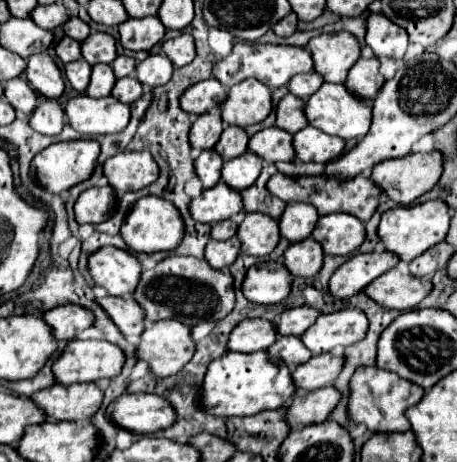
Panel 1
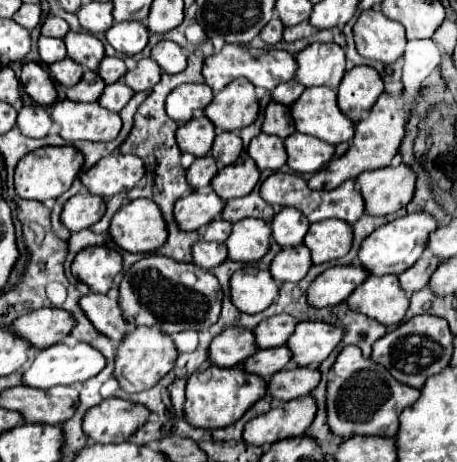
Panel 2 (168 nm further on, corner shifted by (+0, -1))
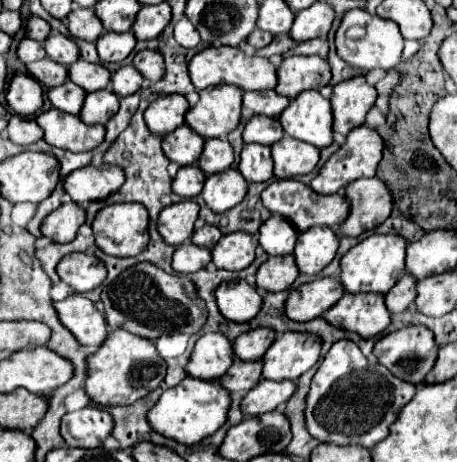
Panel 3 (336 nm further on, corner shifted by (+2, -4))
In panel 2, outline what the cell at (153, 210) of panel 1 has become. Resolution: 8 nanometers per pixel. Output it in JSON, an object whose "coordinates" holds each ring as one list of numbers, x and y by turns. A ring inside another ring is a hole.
{"coordinates":[[138,198,138,200,124,204,114,214,112,224,110,224,110,236,114,244,128,252,140,252,140,254,156,252,158,246,166,242,166,234,168,230,166,230,166,220,162,218,162,210,158,210,158,206,154,206,154,202,150,202,148,198]]}

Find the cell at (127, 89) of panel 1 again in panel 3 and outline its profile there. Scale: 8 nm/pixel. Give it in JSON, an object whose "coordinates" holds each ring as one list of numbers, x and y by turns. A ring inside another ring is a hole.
{"coordinates":[[112,89,86,93,84,105,80,109,80,121,84,121,86,125,106,125,108,119,116,115,118,105,120,99,116,93,112,93]]}

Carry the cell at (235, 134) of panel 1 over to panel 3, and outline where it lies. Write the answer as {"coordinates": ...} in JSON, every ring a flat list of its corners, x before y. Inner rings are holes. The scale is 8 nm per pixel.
{"coordinates":[[206,139,204,151,198,159,198,167,212,175,212,173,222,173,226,171,234,161,232,145,226,139]]}

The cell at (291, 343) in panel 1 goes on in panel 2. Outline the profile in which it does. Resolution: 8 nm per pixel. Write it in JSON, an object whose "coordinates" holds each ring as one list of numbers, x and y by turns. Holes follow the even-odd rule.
{"coordinates":[[286,346,258,350,254,356,250,356,244,362,244,368,248,372,264,378,270,378,272,374,276,374,278,370,284,370,286,366,290,366,290,350,286,350]]}

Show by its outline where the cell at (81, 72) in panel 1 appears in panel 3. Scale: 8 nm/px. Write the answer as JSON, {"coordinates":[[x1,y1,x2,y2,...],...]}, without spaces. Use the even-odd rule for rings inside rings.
{"coordinates":[[42,59,42,61,34,61,26,65,28,73,42,83,44,87,56,87,68,81,68,69,52,59]]}

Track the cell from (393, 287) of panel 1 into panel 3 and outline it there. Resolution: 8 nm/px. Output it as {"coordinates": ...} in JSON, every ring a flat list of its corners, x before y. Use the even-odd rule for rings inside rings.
{"coordinates":[[344,293,344,297,330,307,322,319,338,329,348,329,364,339,380,335,390,323,390,311,380,293]]}

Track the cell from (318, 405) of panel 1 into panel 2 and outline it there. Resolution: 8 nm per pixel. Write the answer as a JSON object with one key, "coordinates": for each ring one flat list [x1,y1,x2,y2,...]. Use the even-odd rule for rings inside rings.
{"coordinates":[[296,398,280,408,272,408,266,414,250,420,244,428,244,440,254,446,270,446,282,438,302,436,312,424,318,412,316,398]]}

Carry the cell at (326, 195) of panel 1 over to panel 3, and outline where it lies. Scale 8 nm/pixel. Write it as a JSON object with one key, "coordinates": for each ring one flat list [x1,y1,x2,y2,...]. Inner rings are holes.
{"coordinates":[[274,179,262,193,262,203,272,215,282,215,288,219,300,233,314,227,314,225,326,225,326,227,336,227,348,217,348,201,342,191,334,195,318,195,314,193,308,185,296,179]]}

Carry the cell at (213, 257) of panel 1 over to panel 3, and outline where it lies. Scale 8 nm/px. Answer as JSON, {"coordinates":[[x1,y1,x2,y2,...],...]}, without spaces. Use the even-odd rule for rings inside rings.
{"coordinates":[[194,243,180,245,180,247,176,247,174,257,172,257,172,269,182,275,196,273,196,271,204,269,210,263,210,259,212,259,212,255,204,247,196,247]]}

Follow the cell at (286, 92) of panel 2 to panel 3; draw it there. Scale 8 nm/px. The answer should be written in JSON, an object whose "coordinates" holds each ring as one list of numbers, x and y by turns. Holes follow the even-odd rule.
{"coordinates":[[246,91,242,95,242,105,252,109,256,115,266,115,266,117,278,117,286,107,290,99,278,95,276,91,264,91,264,93,252,93]]}

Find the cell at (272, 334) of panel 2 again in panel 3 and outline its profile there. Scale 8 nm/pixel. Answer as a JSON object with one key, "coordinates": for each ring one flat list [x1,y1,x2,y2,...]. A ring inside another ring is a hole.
{"coordinates":[[272,329,246,331,240,337,236,337,236,341,232,343,234,345,234,357,240,361,260,361,260,357,268,349,268,345,272,345,274,339,276,337,274,337]]}

